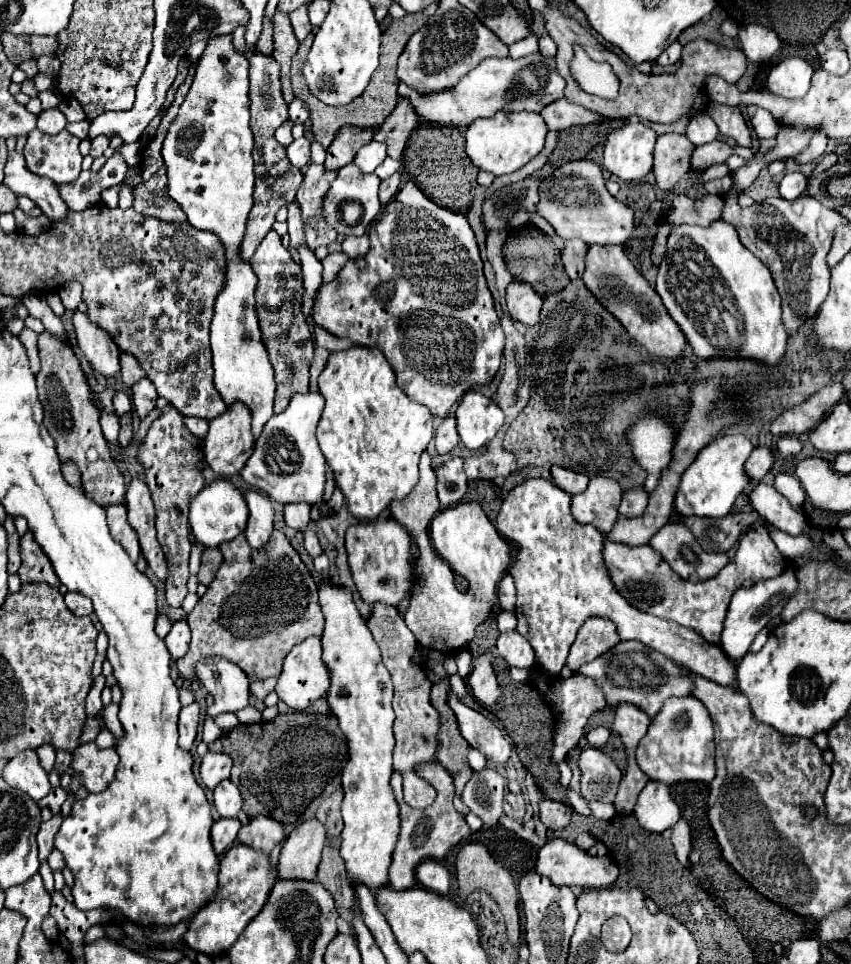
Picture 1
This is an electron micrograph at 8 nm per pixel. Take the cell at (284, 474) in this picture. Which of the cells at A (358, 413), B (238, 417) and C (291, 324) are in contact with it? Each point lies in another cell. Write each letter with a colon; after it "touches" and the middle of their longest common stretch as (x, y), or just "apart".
A: touches (316, 427)
B: touches (249, 456)
C: touches (290, 399)

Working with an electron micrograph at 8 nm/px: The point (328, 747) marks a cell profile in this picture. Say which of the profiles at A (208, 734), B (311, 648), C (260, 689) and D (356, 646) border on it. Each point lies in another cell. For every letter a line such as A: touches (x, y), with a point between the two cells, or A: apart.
A: touches (216, 739)
B: touches (297, 710)
C: apart
D: touches (345, 741)

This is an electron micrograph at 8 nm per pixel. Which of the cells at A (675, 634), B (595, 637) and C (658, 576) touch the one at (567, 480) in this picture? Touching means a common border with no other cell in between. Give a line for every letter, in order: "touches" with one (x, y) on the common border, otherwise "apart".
A: touches (560, 487)
B: apart
C: apart

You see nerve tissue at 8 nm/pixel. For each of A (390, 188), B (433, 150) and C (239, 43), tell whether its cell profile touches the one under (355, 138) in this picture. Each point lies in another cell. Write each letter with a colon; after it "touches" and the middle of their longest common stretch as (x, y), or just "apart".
A: apart
B: apart
C: apart

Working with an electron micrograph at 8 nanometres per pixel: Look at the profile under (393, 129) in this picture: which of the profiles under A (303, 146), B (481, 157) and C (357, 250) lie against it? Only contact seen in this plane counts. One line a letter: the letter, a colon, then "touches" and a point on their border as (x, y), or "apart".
A: apart
B: apart
C: apart

